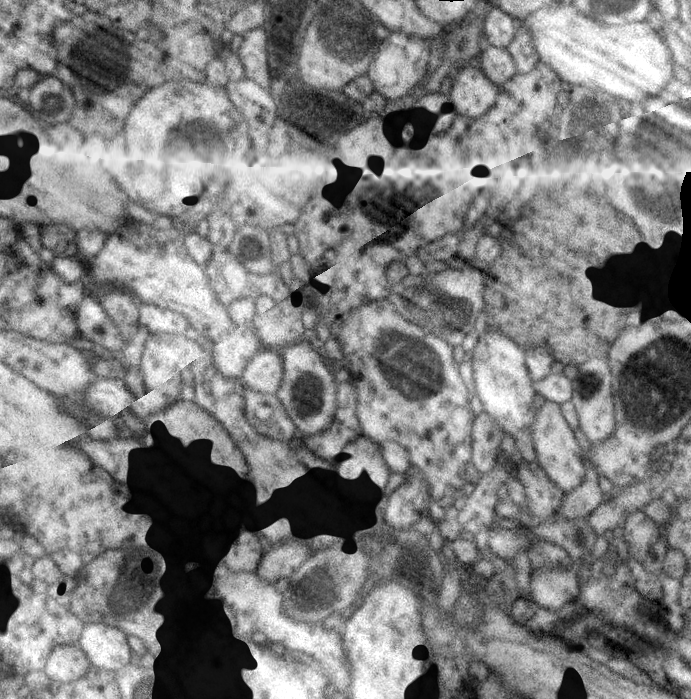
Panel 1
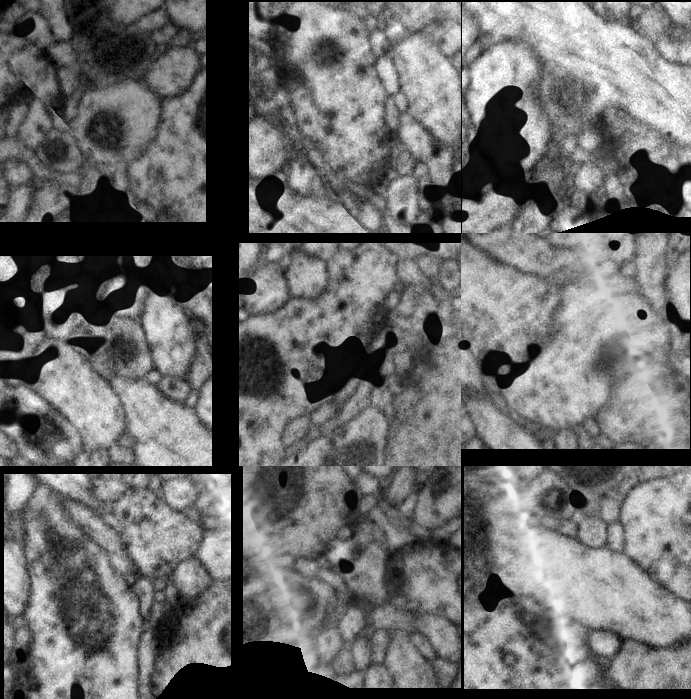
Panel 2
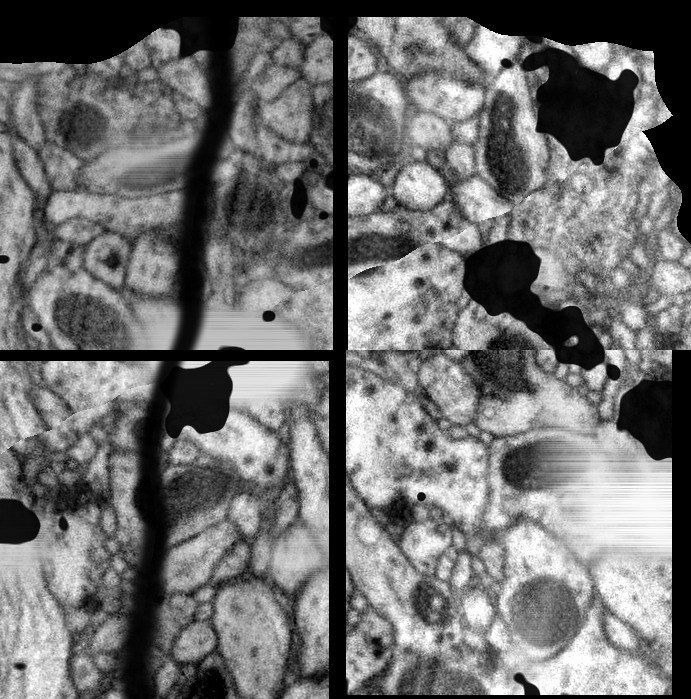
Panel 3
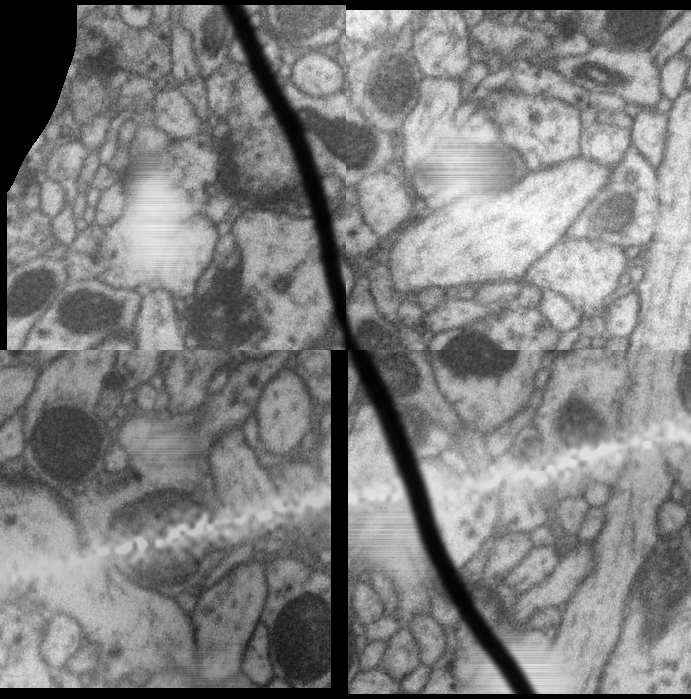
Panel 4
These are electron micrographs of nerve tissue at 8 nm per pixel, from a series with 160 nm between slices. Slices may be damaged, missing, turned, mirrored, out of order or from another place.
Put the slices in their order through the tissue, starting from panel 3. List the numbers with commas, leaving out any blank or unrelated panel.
3, 4, 2, 1

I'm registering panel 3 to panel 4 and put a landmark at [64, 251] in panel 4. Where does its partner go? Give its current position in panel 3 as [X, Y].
[585, 408]

